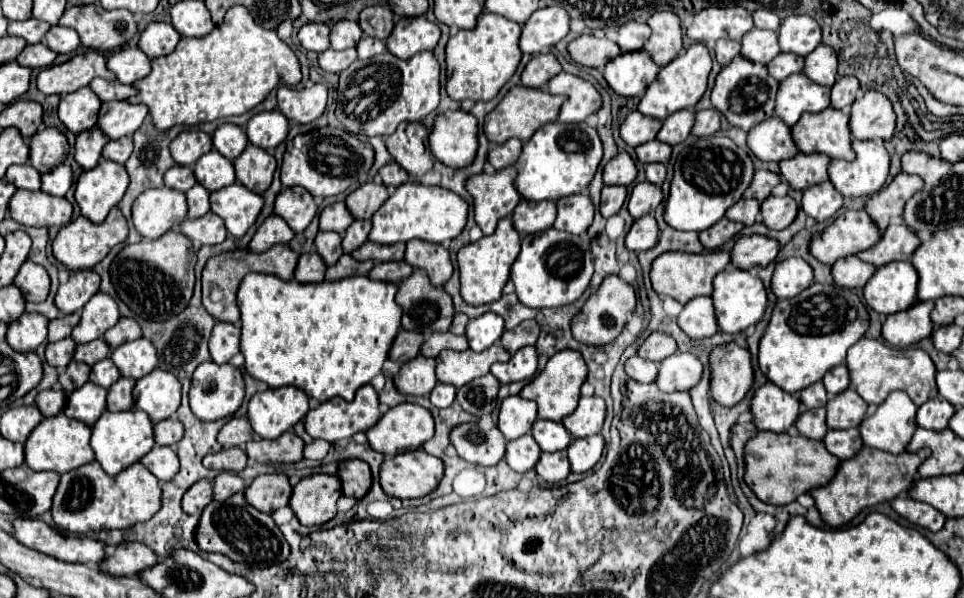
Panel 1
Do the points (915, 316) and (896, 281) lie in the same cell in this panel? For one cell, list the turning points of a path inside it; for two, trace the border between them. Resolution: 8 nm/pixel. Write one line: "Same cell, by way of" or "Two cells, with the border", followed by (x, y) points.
Two cells, with the border (883, 317), (895, 314), (895, 312), (902, 312), (903, 310), (908, 310), (914, 303), (916, 303), (916, 301), (918, 301)

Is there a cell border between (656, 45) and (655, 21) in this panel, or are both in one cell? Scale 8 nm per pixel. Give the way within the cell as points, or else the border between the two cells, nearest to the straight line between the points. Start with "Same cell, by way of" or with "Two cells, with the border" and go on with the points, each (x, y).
Same cell, by way of (663, 41)

